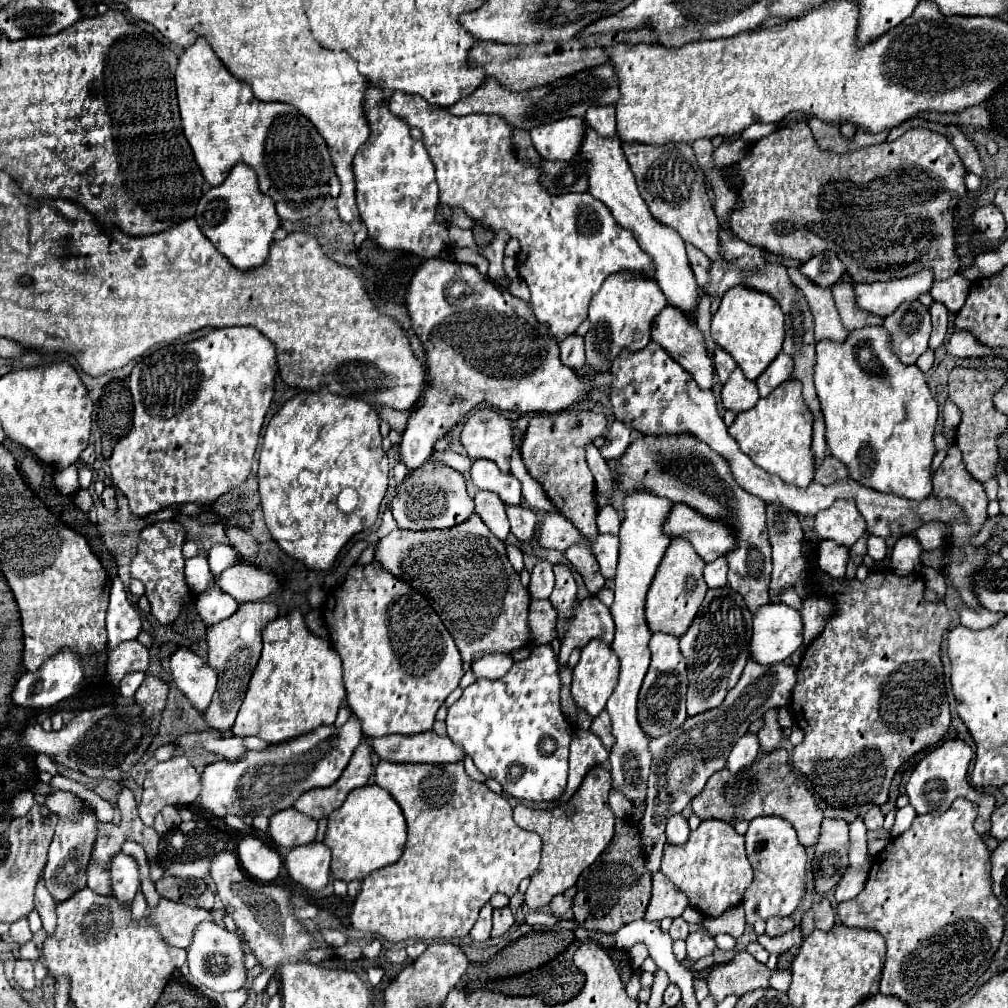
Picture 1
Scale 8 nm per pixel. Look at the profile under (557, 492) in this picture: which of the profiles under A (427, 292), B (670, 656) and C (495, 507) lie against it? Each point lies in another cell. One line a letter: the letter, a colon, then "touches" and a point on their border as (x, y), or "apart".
A: touches (557, 412)
B: apart
C: apart

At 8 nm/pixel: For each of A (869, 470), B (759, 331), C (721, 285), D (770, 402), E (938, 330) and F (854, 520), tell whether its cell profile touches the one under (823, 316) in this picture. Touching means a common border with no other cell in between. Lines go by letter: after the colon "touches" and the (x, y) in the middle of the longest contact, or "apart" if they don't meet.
A: touches (835, 341)
B: apart
C: touches (806, 301)
D: apart
E: apart
F: apart

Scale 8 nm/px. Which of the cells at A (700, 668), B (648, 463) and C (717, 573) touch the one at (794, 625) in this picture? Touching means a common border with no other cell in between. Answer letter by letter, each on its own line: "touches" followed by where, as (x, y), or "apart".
A: touches (751, 635)
B: touches (761, 606)
C: apart

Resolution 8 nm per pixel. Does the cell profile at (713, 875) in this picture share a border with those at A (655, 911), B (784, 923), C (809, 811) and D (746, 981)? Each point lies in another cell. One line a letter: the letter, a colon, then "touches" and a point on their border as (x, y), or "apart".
A: touches (676, 886)
B: apart
C: touches (719, 820)
D: apart

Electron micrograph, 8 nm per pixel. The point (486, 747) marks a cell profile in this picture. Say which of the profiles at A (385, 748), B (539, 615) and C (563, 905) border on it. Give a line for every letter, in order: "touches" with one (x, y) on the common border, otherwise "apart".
A: touches (457, 744)
B: touches (540, 644)
C: apart

